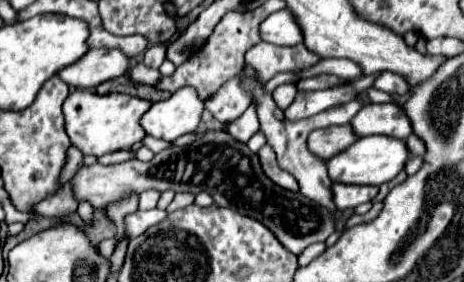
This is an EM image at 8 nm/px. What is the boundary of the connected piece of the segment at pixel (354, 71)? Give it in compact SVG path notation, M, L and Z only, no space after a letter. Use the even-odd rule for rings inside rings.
M323 59L319 65L301 70L298 74L298 80L323 73L331 73L341 79L357 79L357 77L361 77L361 67L349 59Z

